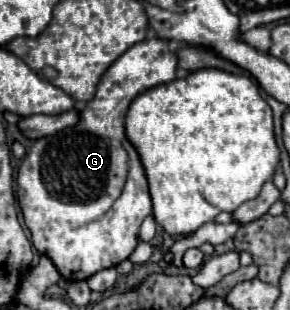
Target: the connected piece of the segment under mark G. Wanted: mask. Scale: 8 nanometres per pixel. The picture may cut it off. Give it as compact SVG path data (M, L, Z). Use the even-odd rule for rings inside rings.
M149 38L137 42L103 74L97 94L87 102L77 126L39 138L27 150L17 176L19 206L33 246L45 256L49 254L63 278L87 280L103 268L121 264L135 250L139 226L151 214L151 198L138 153L129 141L123 148L125 114L135 96L171 82L175 76L177 54L169 50L167 40ZM109 208L111 212L107 212Z

